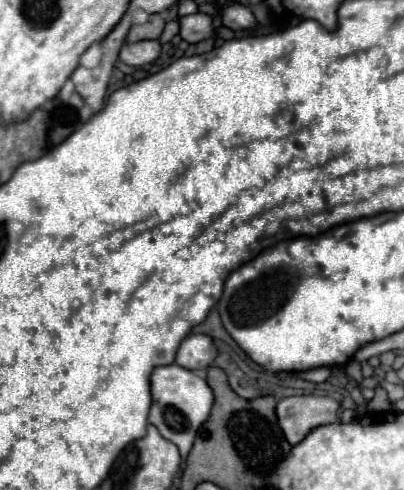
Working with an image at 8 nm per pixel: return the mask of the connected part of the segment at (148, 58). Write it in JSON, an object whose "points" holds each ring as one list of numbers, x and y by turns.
{"points":[[138,41,138,43,132,43,132,45,126,43,120,49,120,59,126,65,142,67,142,65,154,63,160,57,160,51,162,51,160,41]]}

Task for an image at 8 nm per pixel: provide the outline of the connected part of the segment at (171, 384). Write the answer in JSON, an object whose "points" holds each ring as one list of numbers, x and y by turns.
{"points":[[172,363,166,367,156,367,152,371,150,391,152,391,154,407,150,409,148,421,156,425,156,429,160,429,162,437,168,437,168,441,172,441,180,449,182,457,186,457,194,443,198,427,208,419,210,407,214,403,212,389,200,375]]}

